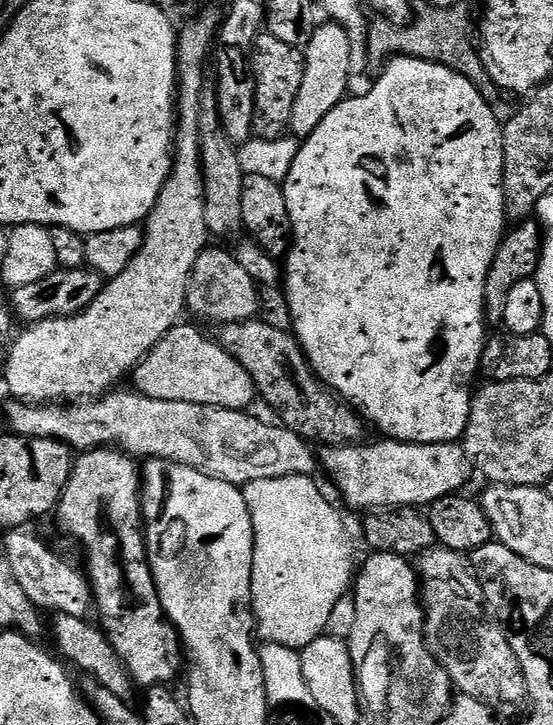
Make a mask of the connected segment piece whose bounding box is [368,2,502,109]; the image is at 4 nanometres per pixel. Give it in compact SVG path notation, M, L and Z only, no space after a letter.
M428 2L419 12L420 9L415 13L414 19L405 24L383 18L373 19L372 29L368 32L369 58L384 62L393 56L402 55L442 64L462 74L462 78L470 81L492 108L499 109L502 90L496 85L494 78L490 78L484 60L480 57L480 50L474 39L472 16L468 13L467 6L460 2L453 2L448 8L435 8Z

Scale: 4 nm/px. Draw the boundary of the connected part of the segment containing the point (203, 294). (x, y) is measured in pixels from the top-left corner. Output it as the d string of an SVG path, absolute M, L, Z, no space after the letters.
M209 246L202 254L198 254L198 262L194 262L194 270L188 283L189 313L201 316L204 320L213 320L216 326L233 324L243 320L253 319L260 311L261 289L246 274L242 266L238 266L235 255L231 251L223 252L220 248Z

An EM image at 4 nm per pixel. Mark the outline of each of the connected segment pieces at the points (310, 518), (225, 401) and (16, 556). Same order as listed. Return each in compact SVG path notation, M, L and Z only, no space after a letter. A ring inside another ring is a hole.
M287 476L286 478L262 478L262 482L243 485L246 506L253 516L254 558L252 604L255 612L255 631L261 643L258 651L262 662L262 678L266 682L266 698L269 705L293 704L296 708L316 708L314 694L306 686L302 674L300 652L328 631L330 614L334 606L349 591L354 580L352 552L348 549L348 536L344 524L332 504L320 493L317 481L311 476Z
M181 322L171 328L131 373L131 387L146 398L162 398L162 402L194 402L198 406L218 406L230 410L251 409L258 389L250 374L226 354L212 337L199 332L192 324Z
M12 530L2 544L2 551L10 562L10 570L15 574L18 586L34 602L37 610L43 610L48 614L61 612L62 614L74 614L87 617L88 611L93 611L94 599L90 591L90 585L83 575L80 576L59 556L51 552L32 530Z

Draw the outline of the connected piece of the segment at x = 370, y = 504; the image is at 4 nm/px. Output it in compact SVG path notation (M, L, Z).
M391 438L381 439L381 444L347 444L345 448L325 447L319 453L318 460L328 471L330 479L336 483L340 496L352 508L357 508L360 514L389 508L419 508L432 504L438 498L455 496L465 491L468 479L474 476L472 460L466 454L463 443L450 444L404 444L401 440Z

